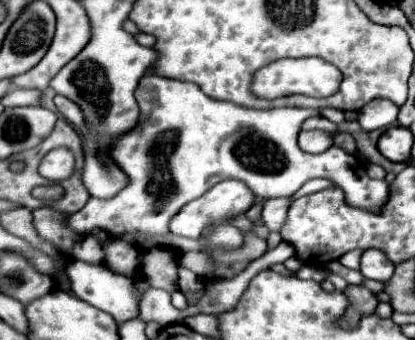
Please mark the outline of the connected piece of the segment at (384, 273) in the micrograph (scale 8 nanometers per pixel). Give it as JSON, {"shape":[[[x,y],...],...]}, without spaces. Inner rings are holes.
{"shape":[[[367,249],[361,257],[361,273],[367,279],[375,279],[381,283],[387,283],[393,277],[395,263],[389,261],[389,257],[379,249]]]}

